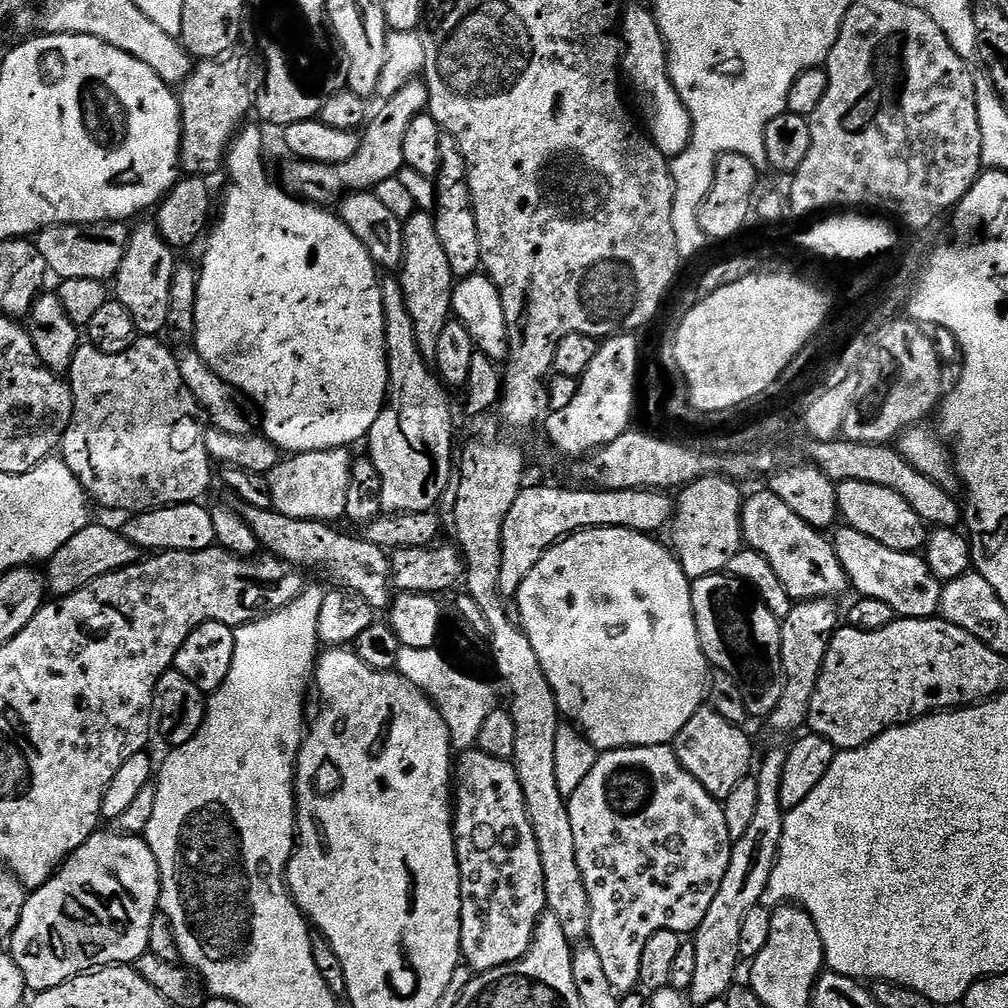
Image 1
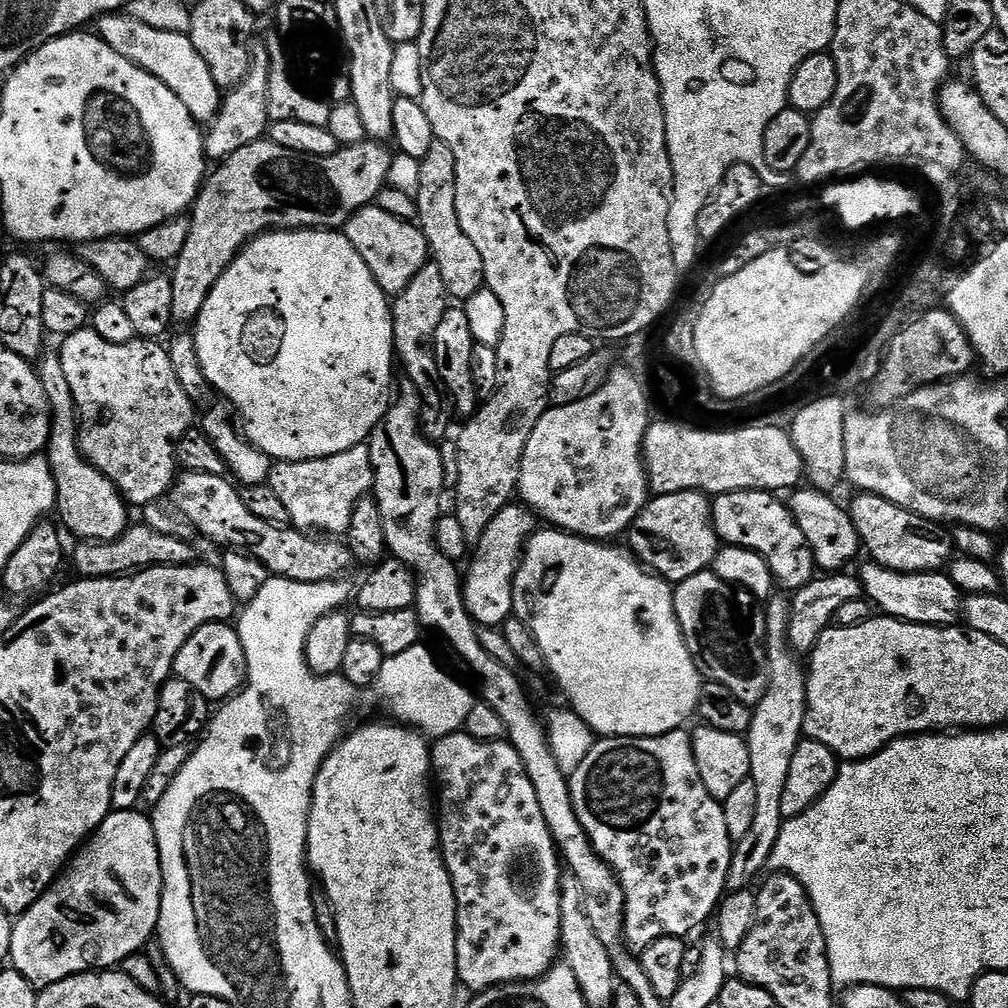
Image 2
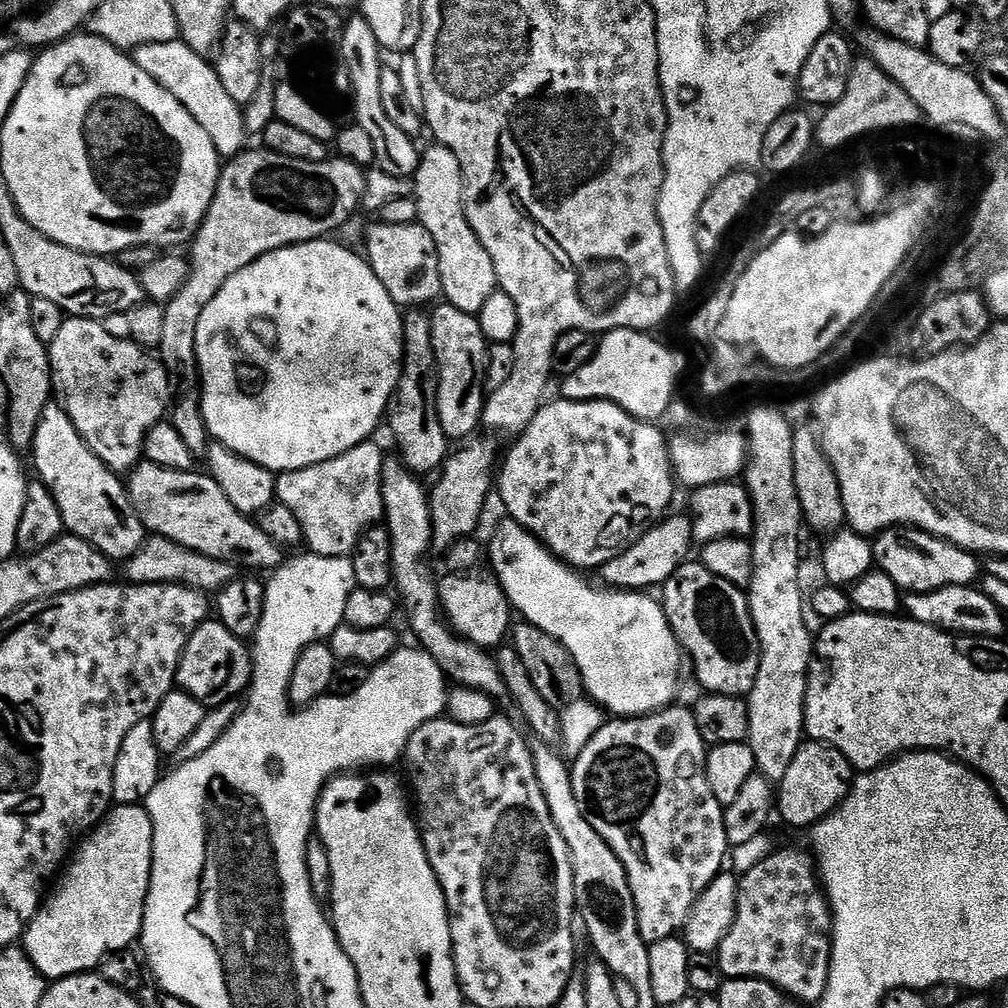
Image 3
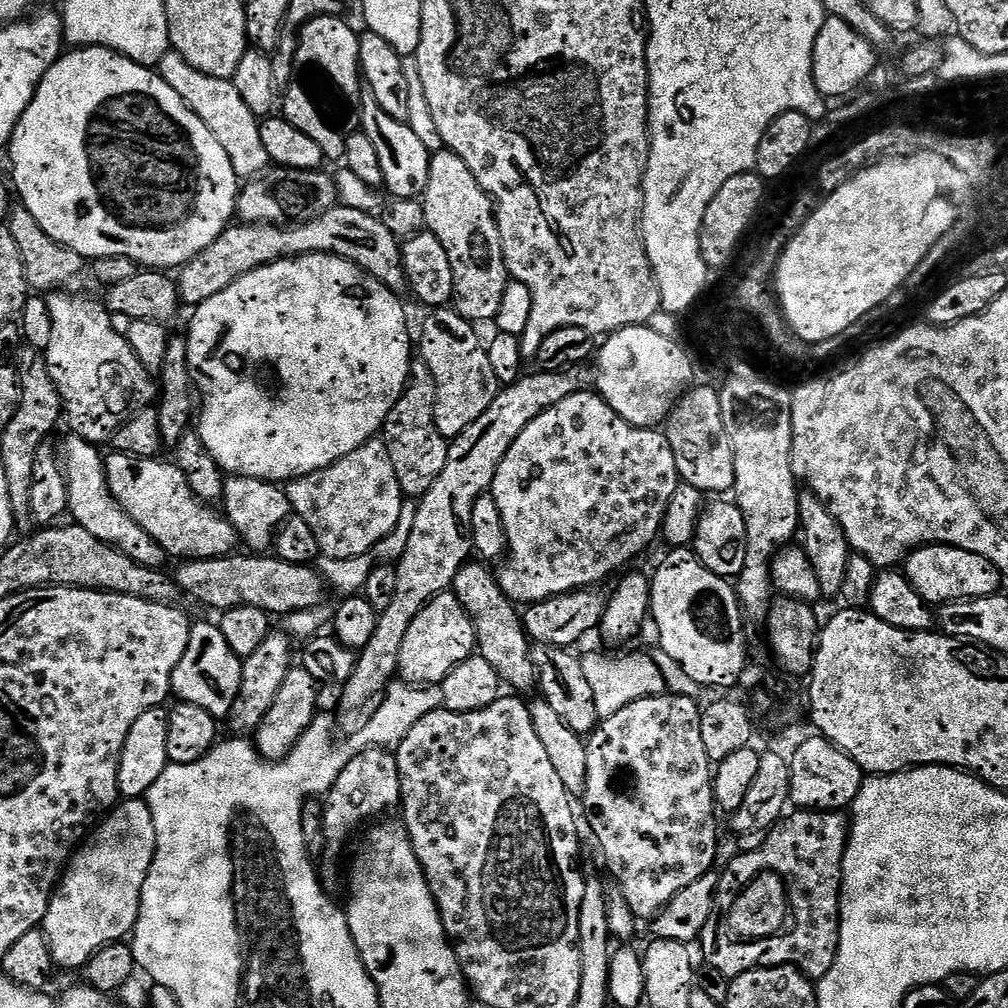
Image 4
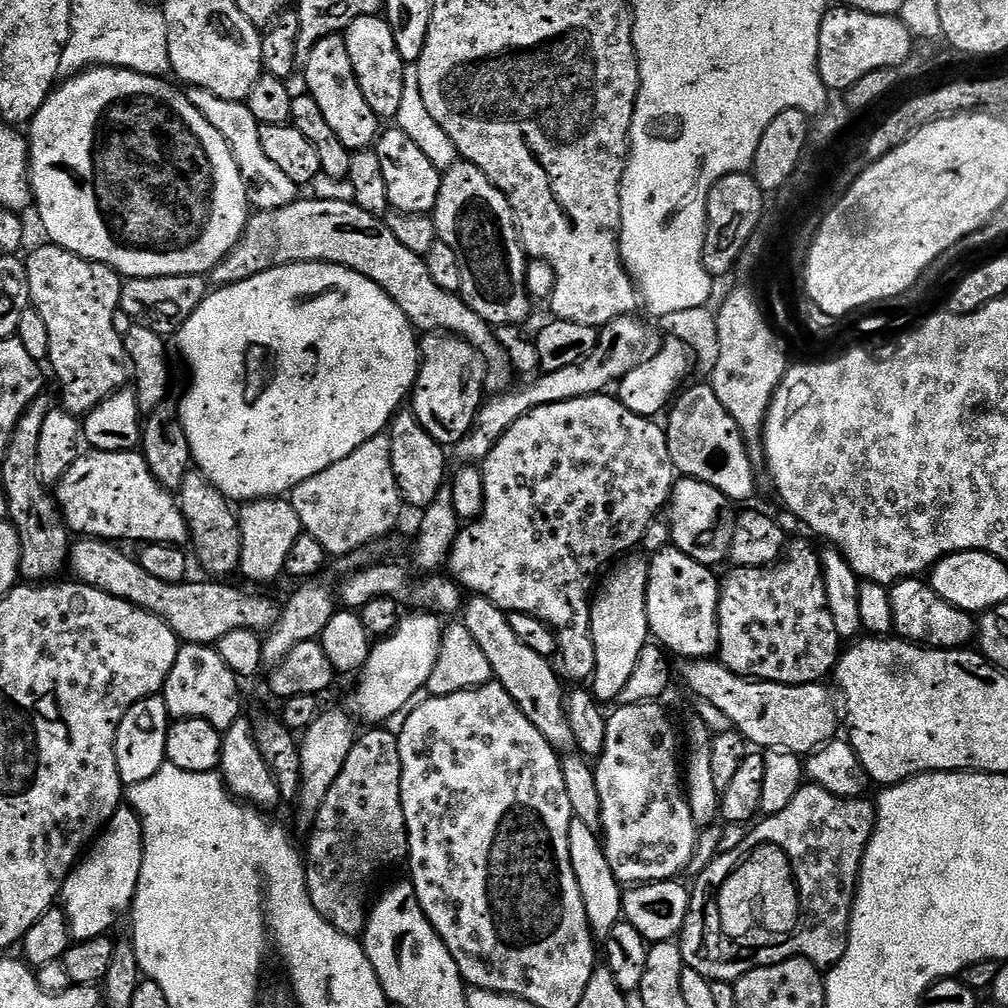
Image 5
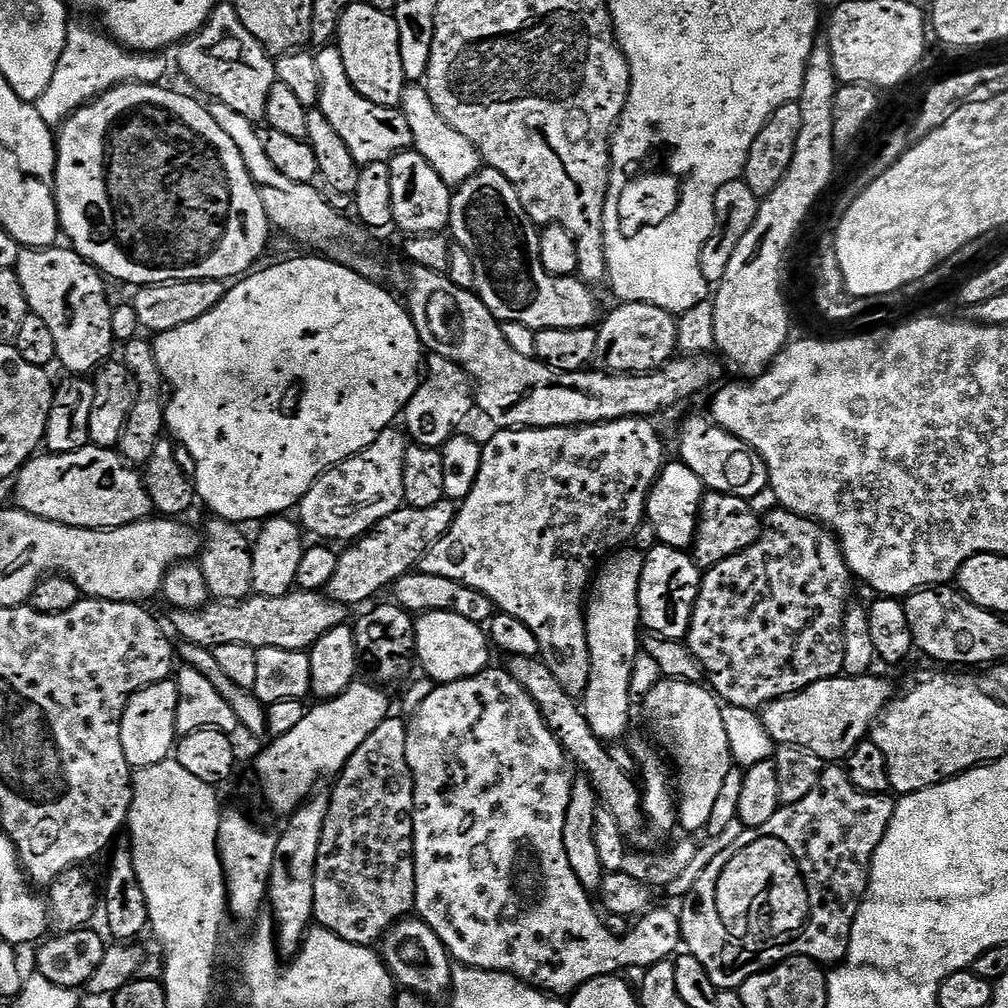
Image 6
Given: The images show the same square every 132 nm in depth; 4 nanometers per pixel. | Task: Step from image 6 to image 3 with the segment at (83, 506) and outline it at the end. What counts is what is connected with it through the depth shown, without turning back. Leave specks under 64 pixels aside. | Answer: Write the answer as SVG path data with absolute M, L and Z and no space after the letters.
M141 462L132 469L126 480L127 492L138 518L147 531L154 536L170 538L170 542L178 542L180 546L186 546L198 554L206 554L206 558L218 558L222 562L230 562L240 570L253 568L256 572L268 574L281 567L286 559L285 549L276 545L260 529L259 523L253 517L243 516L238 510L234 510L234 502L230 502L230 498L222 494L222 486L218 486L218 482L214 482L211 475L201 472L200 470L179 472L147 462Z

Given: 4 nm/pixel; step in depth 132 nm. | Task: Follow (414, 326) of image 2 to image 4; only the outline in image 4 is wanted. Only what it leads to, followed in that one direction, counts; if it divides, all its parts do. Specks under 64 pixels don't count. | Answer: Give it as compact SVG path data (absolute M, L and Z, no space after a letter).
M413 359L410 376L402 398L398 398L394 410L390 410L386 418L382 439L386 450L390 450L390 463L394 465L394 474L398 474L398 486L402 486L405 497L419 498L438 482L438 474L442 474L446 466L449 441L434 422L436 383L423 360Z

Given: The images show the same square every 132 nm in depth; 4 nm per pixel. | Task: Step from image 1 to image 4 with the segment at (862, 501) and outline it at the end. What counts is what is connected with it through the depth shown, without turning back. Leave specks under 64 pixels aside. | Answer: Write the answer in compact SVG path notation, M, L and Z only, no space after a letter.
M929 544L917 548L906 561L908 581L930 606L943 606L958 600L977 600L997 595L1001 591L1000 571L982 554L955 548L949 544Z

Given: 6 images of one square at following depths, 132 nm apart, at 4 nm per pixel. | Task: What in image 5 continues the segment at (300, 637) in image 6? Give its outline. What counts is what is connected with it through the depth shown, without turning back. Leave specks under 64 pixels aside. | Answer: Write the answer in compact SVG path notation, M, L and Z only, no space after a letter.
M80 538L71 545L68 553L68 568L81 584L102 590L114 598L122 598L158 618L162 618L174 630L184 644L215 645L226 634L234 630L250 630L267 634L280 620L281 605L268 596L254 596L242 592L232 582L213 582L201 578L197 584L191 582L164 582L154 577L140 565L135 555L127 556L123 547L107 540Z

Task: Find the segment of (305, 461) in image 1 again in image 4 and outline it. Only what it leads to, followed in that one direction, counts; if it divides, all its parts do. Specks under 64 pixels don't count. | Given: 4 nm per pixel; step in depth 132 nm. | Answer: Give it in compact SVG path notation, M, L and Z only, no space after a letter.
M380 438L367 440L358 446L358 450L350 450L346 458L338 458L338 462L320 472L311 472L297 480L287 481L286 491L294 515L304 519L310 530L314 530L314 538L318 538L321 553L330 560L366 556L373 551L371 548L375 544L385 543L390 530L398 526L398 514L402 514L406 499L402 486L398 486L398 474L394 474L394 465L390 463L390 450L386 450L383 439Z

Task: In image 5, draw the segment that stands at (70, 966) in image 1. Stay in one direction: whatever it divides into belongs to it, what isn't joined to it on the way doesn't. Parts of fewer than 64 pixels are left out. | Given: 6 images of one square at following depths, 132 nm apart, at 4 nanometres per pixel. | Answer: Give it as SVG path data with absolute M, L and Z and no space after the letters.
M121 806L110 818L103 832L96 837L94 843L87 849L86 855L77 863L66 878L62 893L62 907L68 925L72 931L73 941L79 942L109 935L112 927L120 919L129 915L132 900L138 890L138 878L142 874L142 854L144 853L144 831L140 815L131 806Z

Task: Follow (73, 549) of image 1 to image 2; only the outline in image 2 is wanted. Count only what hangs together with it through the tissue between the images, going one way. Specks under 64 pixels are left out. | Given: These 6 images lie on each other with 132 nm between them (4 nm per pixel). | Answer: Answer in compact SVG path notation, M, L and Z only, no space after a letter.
M143 522L133 523L127 527L120 537L112 541L85 540L77 543L77 548L70 552L70 564L76 567L75 575L85 580L97 580L107 576L126 576L142 568L153 568L154 566L182 566L191 564L197 559L196 552L189 541L182 538L174 538L170 534L158 534L149 524Z

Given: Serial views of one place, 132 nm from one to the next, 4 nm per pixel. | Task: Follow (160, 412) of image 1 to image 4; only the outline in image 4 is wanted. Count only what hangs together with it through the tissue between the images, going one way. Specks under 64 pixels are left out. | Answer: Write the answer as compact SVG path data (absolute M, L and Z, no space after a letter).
M56 290L47 297L50 306L50 318L54 318L54 334L46 353L50 378L58 386L58 394L64 401L63 415L75 435L86 443L95 446L107 445L113 434L125 424L130 417L143 408L153 407L158 400L158 384L153 373L144 369L142 362L128 344L128 338L118 334L110 326L112 313L103 303L91 300L88 296L67 296L67 291Z

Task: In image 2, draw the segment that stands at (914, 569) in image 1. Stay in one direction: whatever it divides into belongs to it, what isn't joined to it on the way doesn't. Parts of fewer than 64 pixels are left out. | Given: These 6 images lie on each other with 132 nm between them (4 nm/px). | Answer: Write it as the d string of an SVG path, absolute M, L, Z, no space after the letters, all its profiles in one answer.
M868 562L864 569L859 569L858 575L864 586L864 596L883 615L892 616L895 620L905 620L911 624L952 626L961 615L962 594L943 571L899 572L882 564Z

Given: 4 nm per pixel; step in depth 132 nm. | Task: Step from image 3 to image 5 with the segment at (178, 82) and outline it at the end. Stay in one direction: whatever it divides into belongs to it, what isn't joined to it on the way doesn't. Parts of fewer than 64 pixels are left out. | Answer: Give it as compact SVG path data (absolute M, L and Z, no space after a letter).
M188 88L186 95L188 101L204 115L206 122L210 122L210 126L214 126L214 130L226 138L238 162L238 170L248 185L248 202L253 209L262 212L278 210L282 206L290 206L298 199L298 185L290 182L290 178L286 178L286 174L282 174L282 170L278 170L278 166L274 166L274 162L270 162L270 158L266 158L262 151L262 142L258 138L261 124L256 121L254 114L250 114L247 103L218 98L218 94L210 94L210 90L201 88Z

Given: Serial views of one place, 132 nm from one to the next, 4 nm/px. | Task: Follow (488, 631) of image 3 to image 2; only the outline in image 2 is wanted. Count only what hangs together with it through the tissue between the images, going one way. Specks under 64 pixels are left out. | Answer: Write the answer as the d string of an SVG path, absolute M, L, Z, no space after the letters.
M513 502L496 515L494 522L490 522L490 526L482 530L482 538L475 541L474 551L467 561L468 572L466 568L462 579L464 601L468 607L468 613L472 615L477 625L485 624L491 628L500 628L504 620L513 615L512 579L516 577L520 557L524 555L526 538L537 531L537 528L538 520L532 509L525 508L523 503Z

